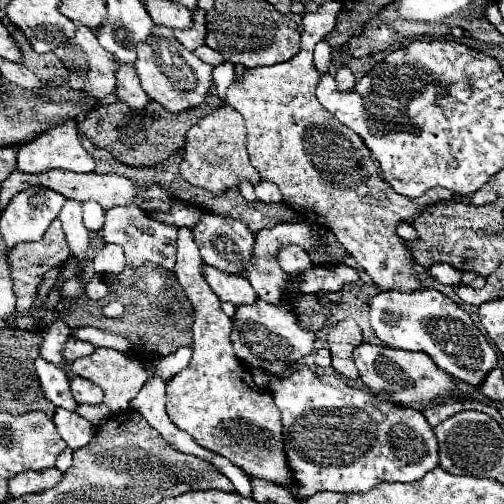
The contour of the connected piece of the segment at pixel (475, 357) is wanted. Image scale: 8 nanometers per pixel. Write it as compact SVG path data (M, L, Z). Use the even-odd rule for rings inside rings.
M421 289L417 293L377 293L369 299L367 307L371 329L383 341L383 345L391 349L425 351L431 355L439 369L469 385L477 387L483 377L497 365L497 353L493 351L483 331L457 303L453 303L437 289Z

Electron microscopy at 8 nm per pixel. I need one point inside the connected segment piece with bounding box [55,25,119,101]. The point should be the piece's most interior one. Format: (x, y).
(91, 69)

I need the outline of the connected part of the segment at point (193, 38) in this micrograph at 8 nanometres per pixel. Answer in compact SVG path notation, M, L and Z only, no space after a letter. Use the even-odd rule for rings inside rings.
M195 9L193 11L193 27L187 29L187 31L175 31L175 37L177 41L187 47L189 51L195 51L197 47L205 45L205 35L207 35L207 29L205 29L205 13L201 9Z

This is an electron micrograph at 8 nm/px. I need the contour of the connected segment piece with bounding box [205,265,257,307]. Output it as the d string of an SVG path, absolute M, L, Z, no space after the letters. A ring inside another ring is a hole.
M205 265L205 279L221 301L229 301L235 307L253 303L257 299L255 289L251 289L251 283L243 275L227 275Z

